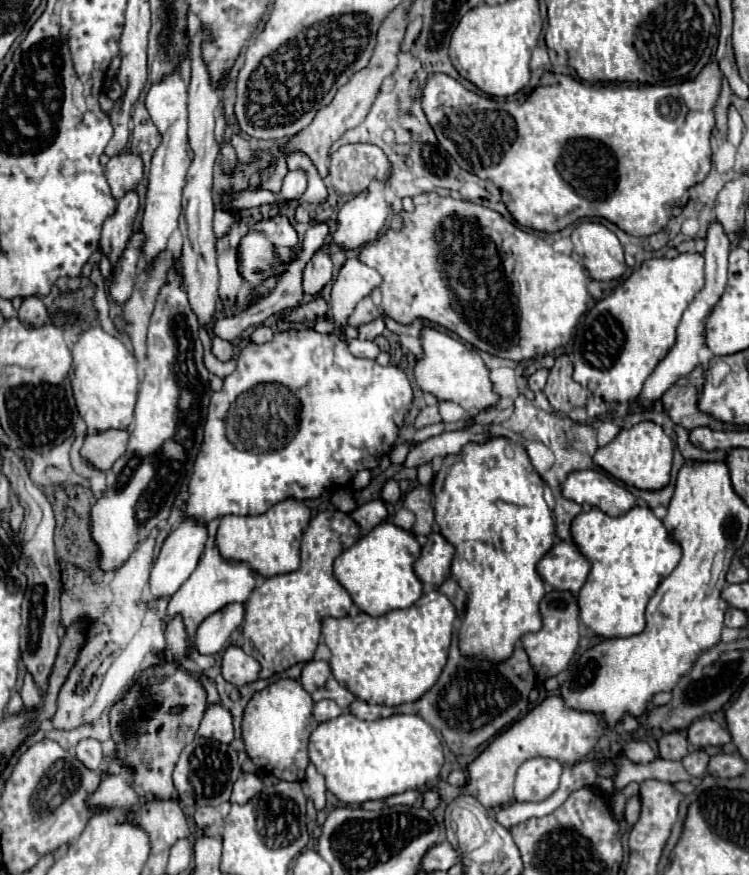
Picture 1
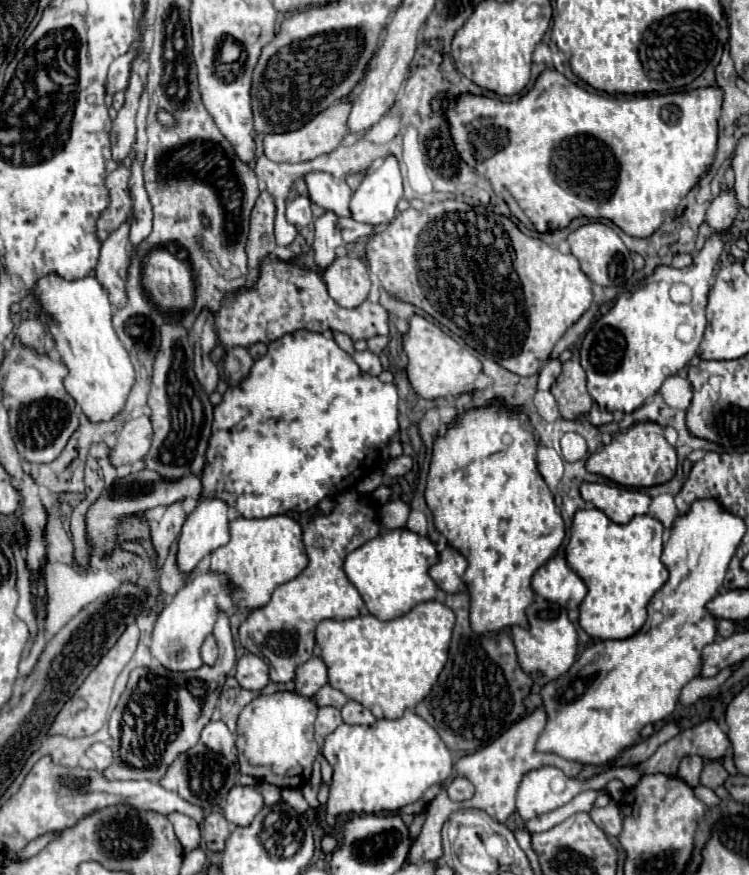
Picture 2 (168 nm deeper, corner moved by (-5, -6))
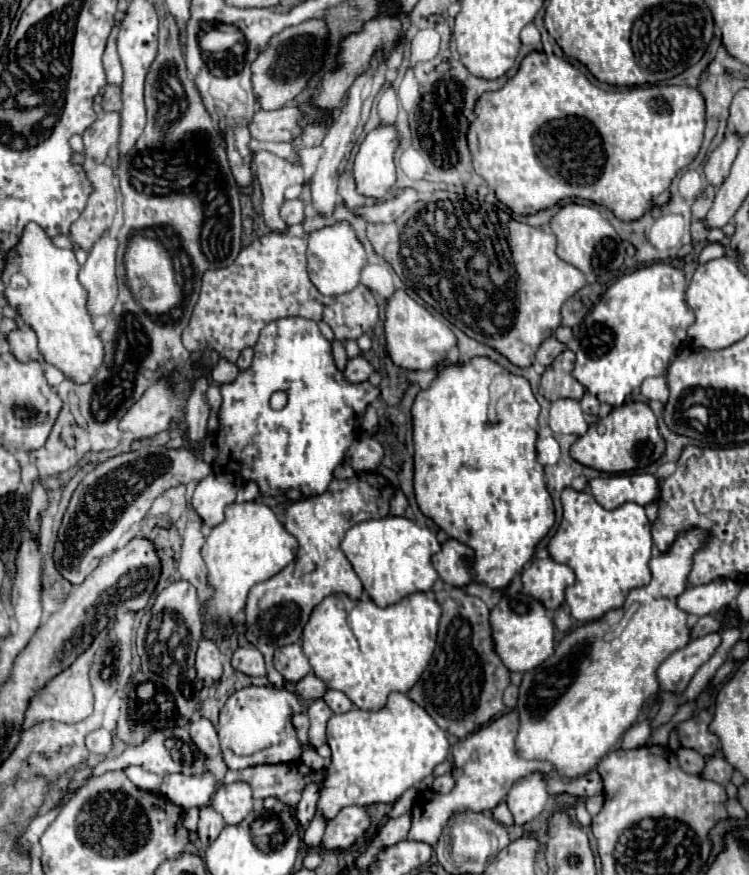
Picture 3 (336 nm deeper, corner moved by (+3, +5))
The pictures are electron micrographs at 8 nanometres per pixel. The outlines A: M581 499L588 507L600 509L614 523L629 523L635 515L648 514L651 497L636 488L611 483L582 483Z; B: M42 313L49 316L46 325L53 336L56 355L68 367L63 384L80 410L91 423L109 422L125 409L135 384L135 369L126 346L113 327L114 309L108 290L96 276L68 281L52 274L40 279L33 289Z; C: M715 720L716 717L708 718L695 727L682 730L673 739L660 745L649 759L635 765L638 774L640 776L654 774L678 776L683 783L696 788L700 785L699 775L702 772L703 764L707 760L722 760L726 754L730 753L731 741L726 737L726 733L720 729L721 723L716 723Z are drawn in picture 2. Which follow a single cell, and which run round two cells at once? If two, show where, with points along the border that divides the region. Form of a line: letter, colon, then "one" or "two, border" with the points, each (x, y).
A: one
B: one
C: two, border (705, 761), (698, 754), (686, 754), (678, 763), (677, 775)

